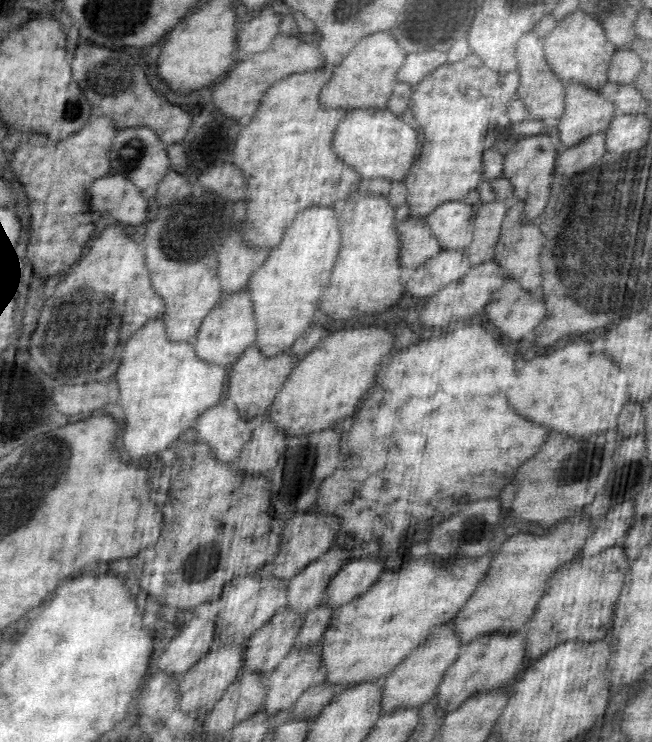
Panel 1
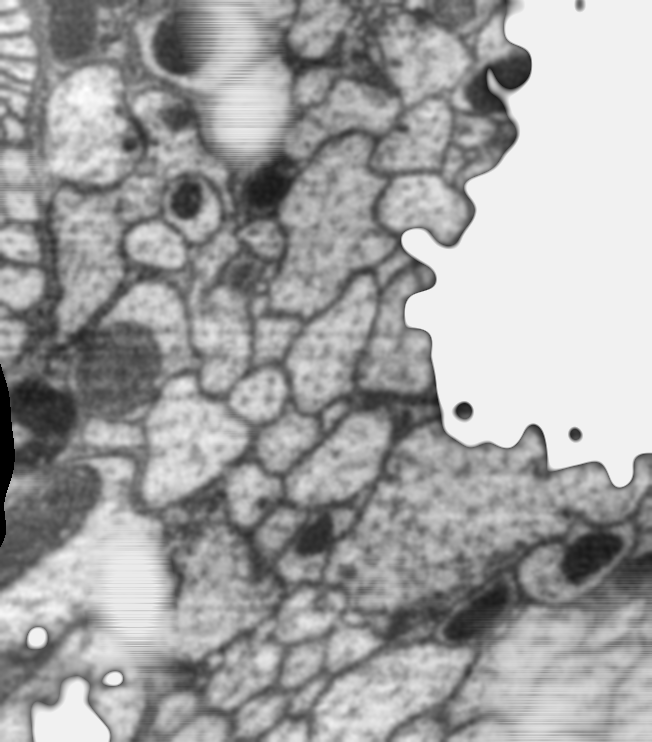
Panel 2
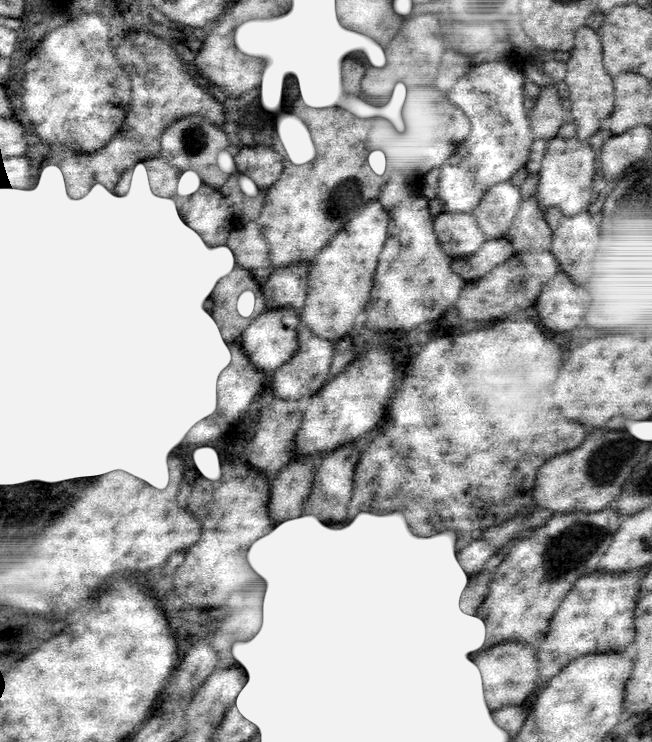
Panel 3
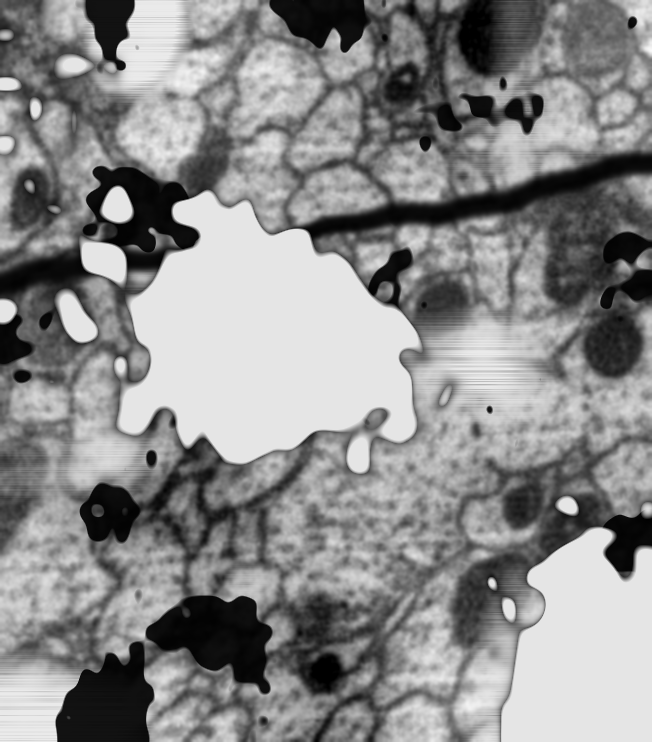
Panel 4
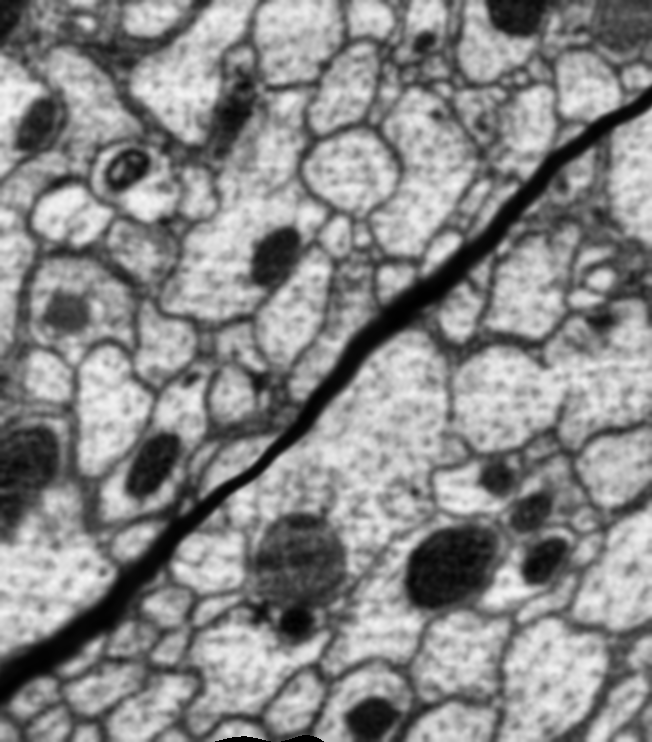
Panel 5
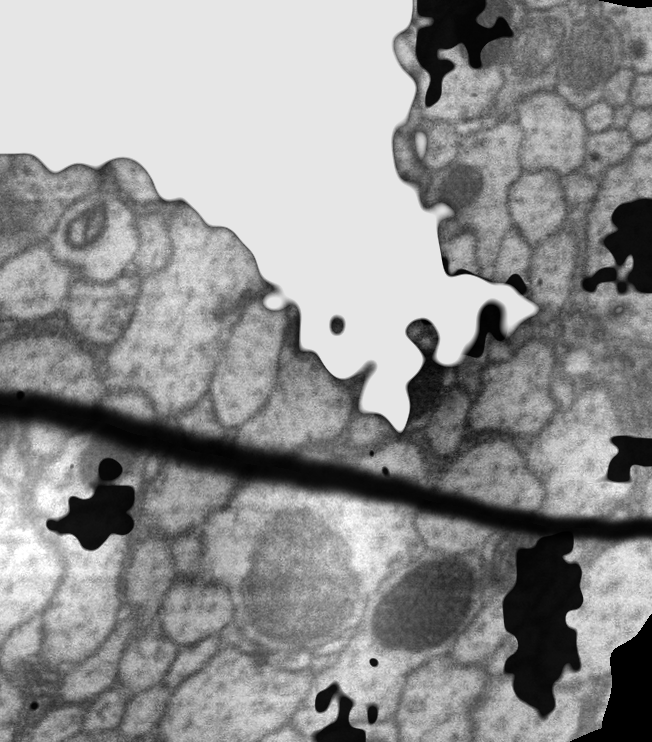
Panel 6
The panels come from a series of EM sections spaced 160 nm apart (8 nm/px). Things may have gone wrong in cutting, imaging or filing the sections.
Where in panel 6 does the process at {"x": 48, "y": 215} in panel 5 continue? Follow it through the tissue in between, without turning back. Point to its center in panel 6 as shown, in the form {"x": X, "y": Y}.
{"x": 31, "y": 285}

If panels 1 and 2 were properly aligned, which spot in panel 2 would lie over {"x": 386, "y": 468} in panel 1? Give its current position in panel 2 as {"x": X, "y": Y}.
{"x": 419, "y": 523}

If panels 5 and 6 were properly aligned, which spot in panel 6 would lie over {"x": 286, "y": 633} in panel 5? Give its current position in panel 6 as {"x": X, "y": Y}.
{"x": 285, "y": 667}

